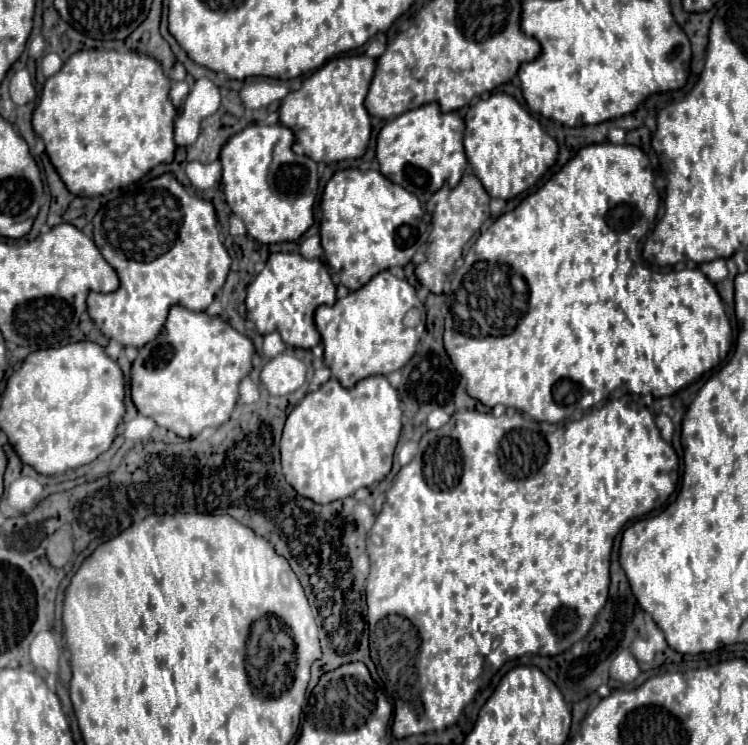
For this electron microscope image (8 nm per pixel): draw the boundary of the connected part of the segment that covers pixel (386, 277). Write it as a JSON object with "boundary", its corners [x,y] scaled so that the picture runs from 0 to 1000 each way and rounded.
{"boundary":[[[511,364],[500,369],[495,380],[479,391],[468,391],[447,409],[425,412],[420,434],[430,450],[433,490],[457,519],[473,519],[487,506],[519,503],[548,485],[559,452],[570,444],[570,417],[566,405],[556,399],[556,388],[543,374]]]}

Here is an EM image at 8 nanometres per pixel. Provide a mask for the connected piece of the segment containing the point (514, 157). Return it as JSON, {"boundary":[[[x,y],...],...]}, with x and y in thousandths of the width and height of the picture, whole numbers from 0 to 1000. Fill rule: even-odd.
{"boundary":[[[660,122],[652,133],[639,133],[620,154],[620,203],[626,211],[626,219],[644,243],[647,254],[655,256],[658,264],[668,267],[684,267],[709,251],[714,251],[725,235],[743,219],[746,211],[746,195],[743,189],[725,176],[722,165],[682,128],[671,122]]]}

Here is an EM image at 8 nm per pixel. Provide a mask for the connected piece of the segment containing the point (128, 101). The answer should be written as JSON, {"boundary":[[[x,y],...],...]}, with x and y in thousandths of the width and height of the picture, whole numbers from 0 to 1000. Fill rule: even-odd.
{"boundary":[[[140,55],[131,66],[94,74],[80,98],[61,106],[51,141],[43,152],[43,170],[56,184],[61,205],[94,259],[110,264],[136,262],[168,251],[193,238],[203,224],[233,213],[233,157],[235,146],[225,133],[227,106],[203,77],[160,68],[160,56]]]}

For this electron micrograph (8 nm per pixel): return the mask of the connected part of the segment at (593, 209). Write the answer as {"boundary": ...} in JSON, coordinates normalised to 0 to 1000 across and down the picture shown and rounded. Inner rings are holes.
{"boundary":[[[816,189],[791,192],[778,197],[749,230],[743,230],[717,259],[703,262],[695,275],[674,289],[668,289],[636,326],[620,340],[618,356],[602,369],[602,385],[594,399],[602,404],[602,420],[594,431],[594,468],[602,477],[604,489],[618,509],[623,511],[623,525],[628,533],[644,538],[652,546],[666,541],[676,546],[690,546],[719,565],[751,568],[765,560],[775,536],[813,536],[816,530],[832,528],[869,528],[872,533],[893,533],[917,517],[928,514],[944,498],[963,490],[979,463],[979,442],[968,417],[968,407],[957,385],[936,361],[912,361],[912,364],[869,364],[858,342],[853,348],[853,323],[866,313],[877,297],[882,264],[874,251],[872,221],[858,200],[848,195],[824,195]]]}

